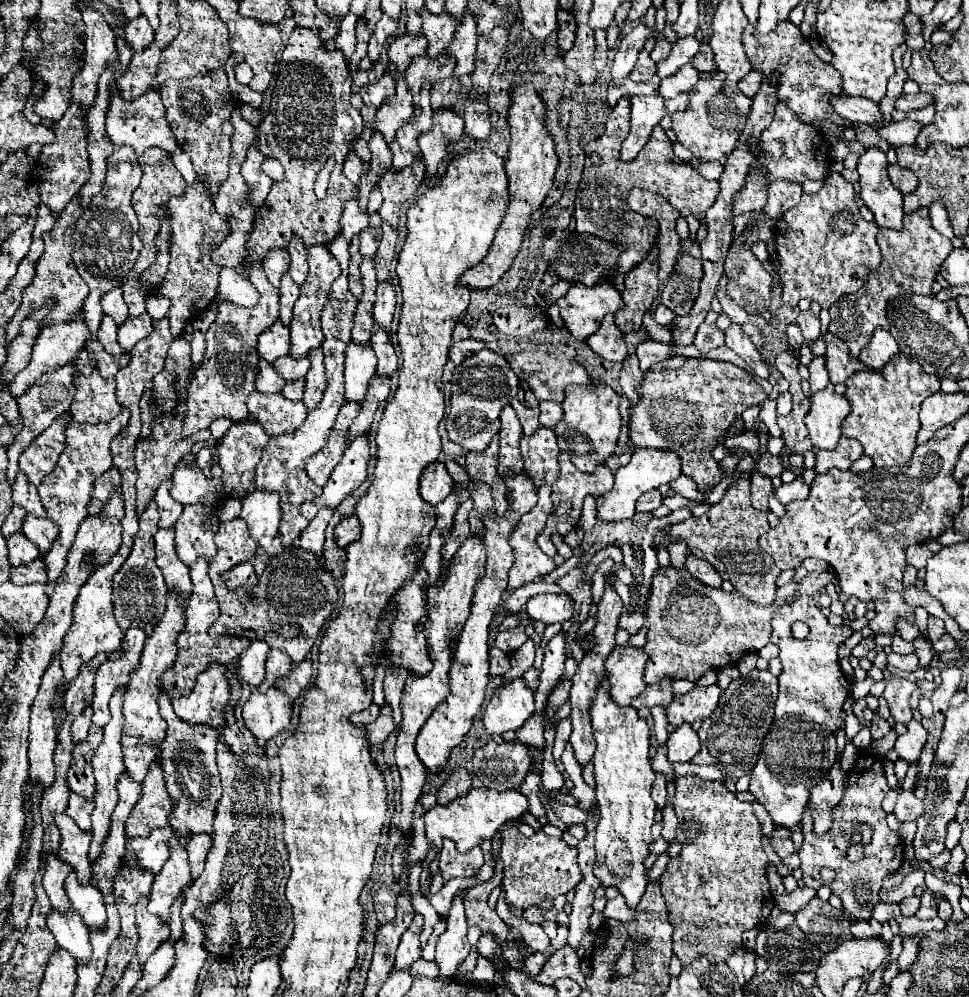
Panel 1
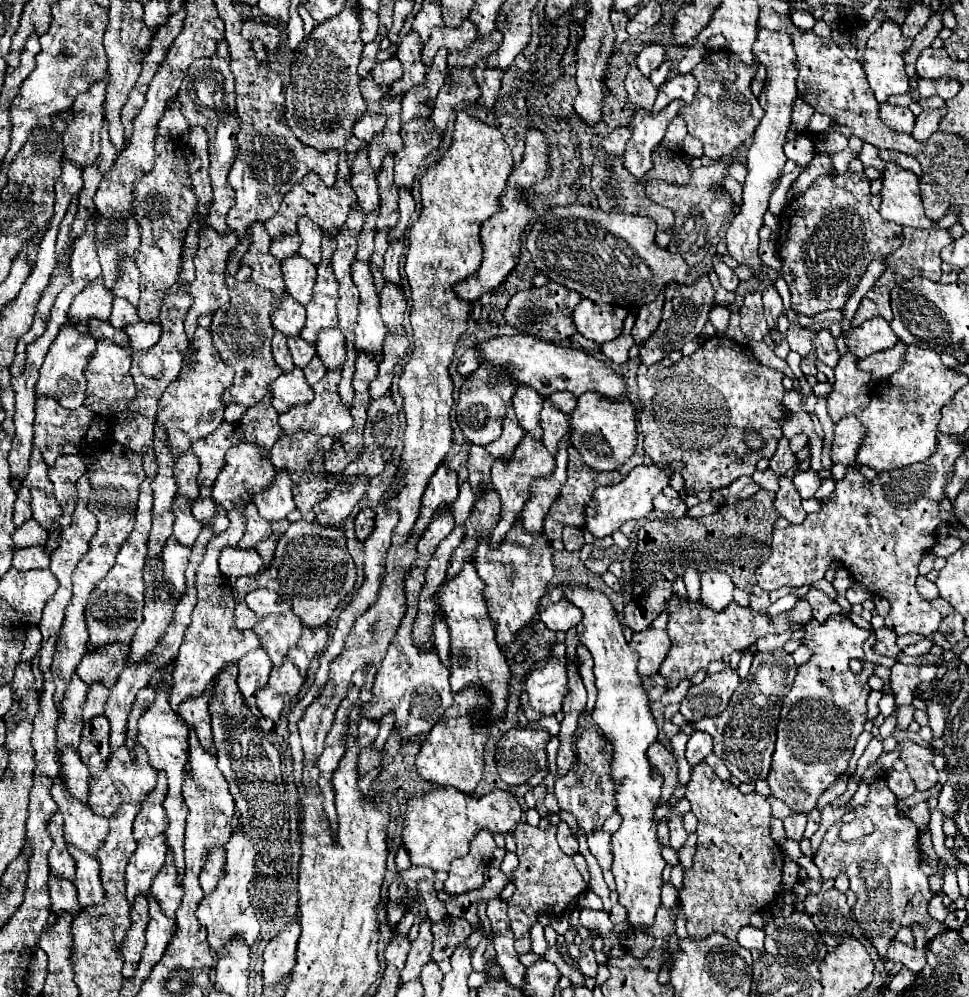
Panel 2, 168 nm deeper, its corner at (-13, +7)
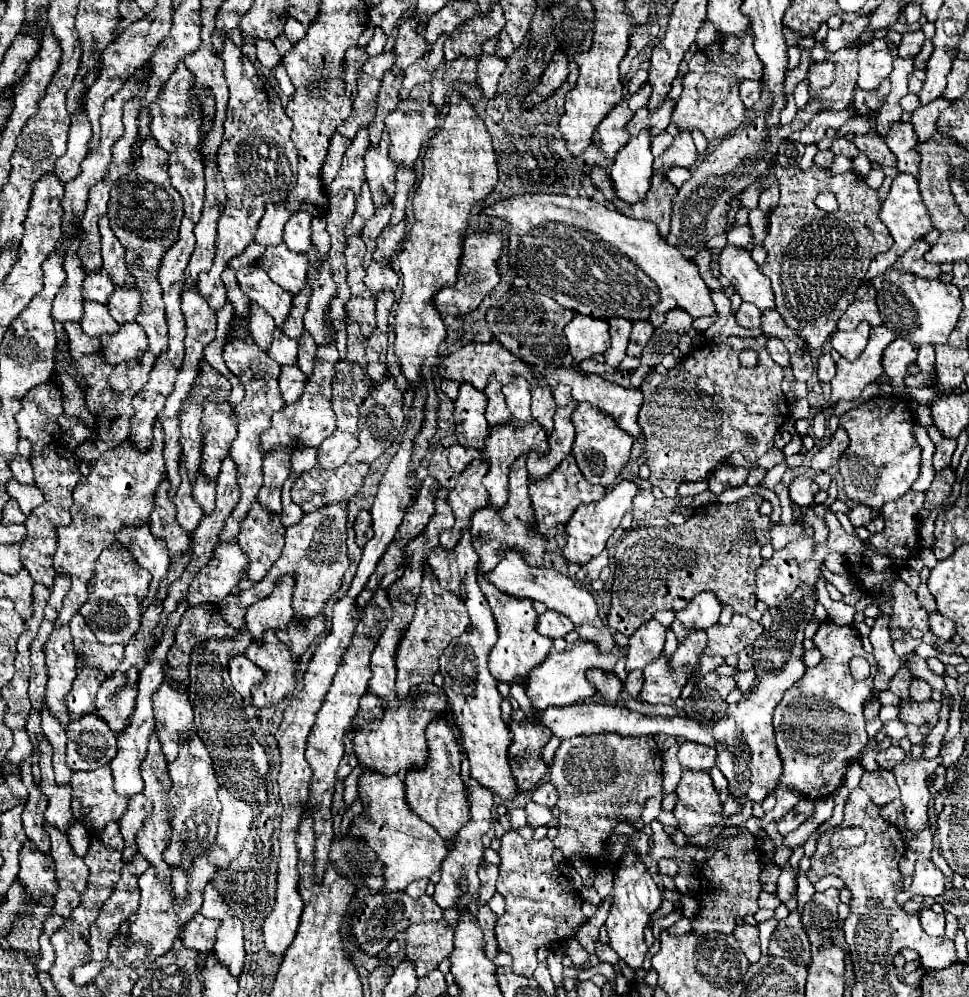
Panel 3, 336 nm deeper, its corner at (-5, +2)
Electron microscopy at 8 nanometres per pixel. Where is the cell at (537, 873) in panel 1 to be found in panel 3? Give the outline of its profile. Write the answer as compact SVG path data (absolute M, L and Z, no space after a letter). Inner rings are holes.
M510 830L500 838L500 876L496 890L506 900L506 912L496 922L498 950L512 956L512 970L518 976L530 978L538 966L536 952L540 948L560 948L574 930L586 922L582 914L582 896L554 866L550 854L554 844L548 838L524 840Z

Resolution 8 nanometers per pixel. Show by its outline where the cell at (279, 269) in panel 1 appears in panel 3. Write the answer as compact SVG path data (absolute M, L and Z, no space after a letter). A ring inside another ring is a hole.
M286 202L280 204L268 204L266 212L258 224L254 240L262 246L278 246L282 242L282 230L286 220L292 216L290 210L286 210Z

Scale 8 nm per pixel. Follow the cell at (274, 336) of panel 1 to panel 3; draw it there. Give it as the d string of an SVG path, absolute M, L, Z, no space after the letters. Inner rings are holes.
M258 264L240 268L238 284L252 302L262 306L274 318L278 328L284 324L284 318L292 308L292 294L280 290L280 286L276 286Z

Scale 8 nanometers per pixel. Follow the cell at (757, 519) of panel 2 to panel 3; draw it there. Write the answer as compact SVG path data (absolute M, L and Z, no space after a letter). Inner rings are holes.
M752 494L752 496L748 496L748 498L742 498L742 500L734 502L734 504L714 502L714 504L700 506L700 508L696 508L696 512L692 514L692 518L686 520L682 526L670 526L670 524L666 524L666 526L658 526L658 528L632 528L632 530L628 530L628 532L624 534L624 538L618 542L616 554L614 554L614 558L616 558L616 572L614 572L614 586L612 586L612 604L610 604L610 612L608 612L608 628L614 630L614 632L620 632L620 634L624 634L624 636L630 636L632 632L638 630L640 624L644 624L648 618L652 618L656 612L660 612L660 610L674 610L674 612L684 610L684 606L686 606L696 594L708 592L708 590L716 594L716 598L720 600L722 606L732 606L734 614L746 614L746 612L750 612L750 610L754 608L754 604L756 604L756 568L760 566L762 556L760 556L760 546L758 546L758 542L756 542L756 540L750 542L750 538L756 538L756 536L746 536L746 538L742 538L742 540L736 540L736 536L740 534L740 530L742 530L744 524L756 526L756 532L760 532L760 530L764 530L764 528L770 528L770 518L768 518L768 516L762 516L762 514L758 512L760 504L762 504L762 496L760 496L760 494Z

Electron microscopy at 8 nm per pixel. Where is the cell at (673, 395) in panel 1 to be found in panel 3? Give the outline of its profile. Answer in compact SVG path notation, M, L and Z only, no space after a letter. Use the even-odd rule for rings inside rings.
M730 336L726 342L714 344L704 342L696 346L688 356L684 356L668 374L650 372L640 386L644 394L644 404L640 410L640 426L646 436L646 464L650 468L650 484L658 486L664 496L674 498L682 482L704 480L712 470L716 470L734 450L742 452L746 460L758 460L774 446L774 434L782 428L790 416L788 400L780 390L784 372L776 362L772 362L766 348L756 346L760 354L760 364L756 368L744 368L738 360L738 354L744 348L752 348L752 340ZM748 438L756 438L756 450L748 444Z

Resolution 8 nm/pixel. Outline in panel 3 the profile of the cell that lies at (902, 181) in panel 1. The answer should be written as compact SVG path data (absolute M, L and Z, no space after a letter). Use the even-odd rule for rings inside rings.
M868 130L866 134L854 134L854 144L870 158L870 162L878 162L880 166L896 166L896 156L874 130Z

